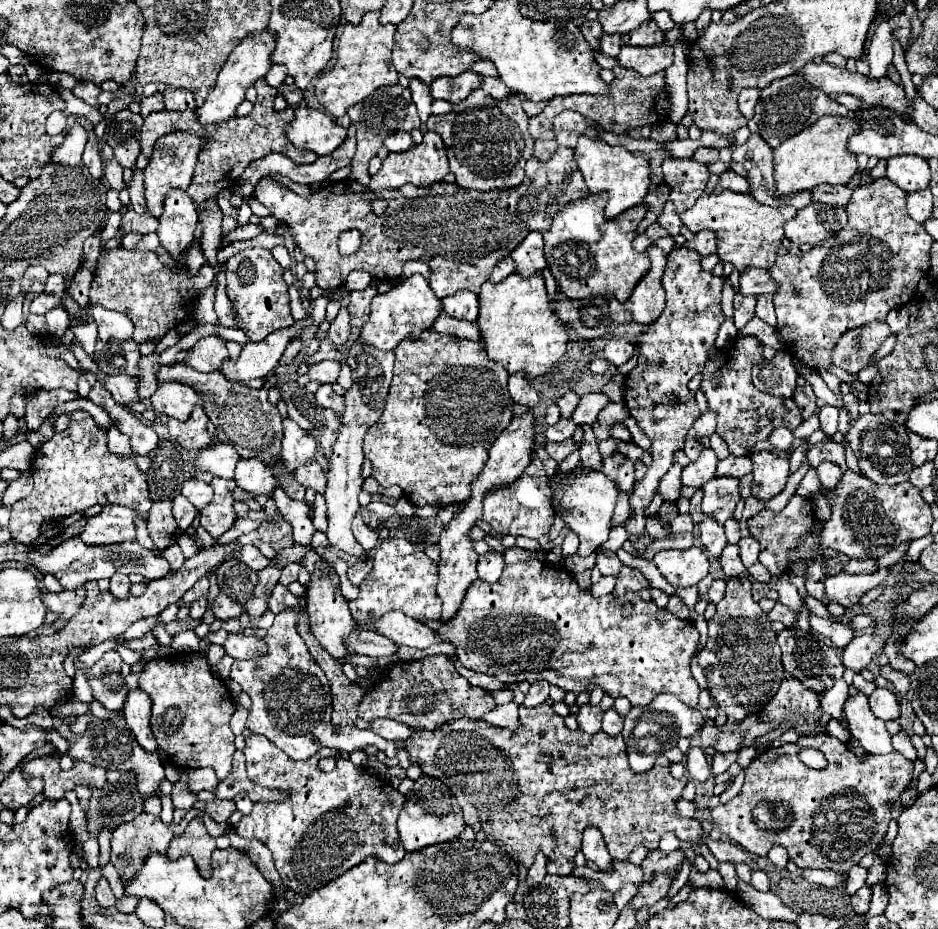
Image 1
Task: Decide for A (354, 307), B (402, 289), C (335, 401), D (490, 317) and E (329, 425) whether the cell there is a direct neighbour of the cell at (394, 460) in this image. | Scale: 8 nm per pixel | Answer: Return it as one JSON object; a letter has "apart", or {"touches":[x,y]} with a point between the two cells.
{"A":"apart","B":{"touches":[412,336]},"C":"apart","D":{"touches":[493,359]},"E":"apart"}

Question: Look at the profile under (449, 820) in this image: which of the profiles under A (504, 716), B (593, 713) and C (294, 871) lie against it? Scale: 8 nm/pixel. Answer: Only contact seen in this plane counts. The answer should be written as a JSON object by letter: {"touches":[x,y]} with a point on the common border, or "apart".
{"A":"apart","B":"apart","C":{"touches":[397,827]}}

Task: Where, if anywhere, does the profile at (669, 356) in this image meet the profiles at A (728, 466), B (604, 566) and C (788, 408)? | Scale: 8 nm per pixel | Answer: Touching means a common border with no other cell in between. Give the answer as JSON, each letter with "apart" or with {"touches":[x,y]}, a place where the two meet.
{"A":"apart","B":{"touches":[609,549]},"C":{"touches":[704,365]}}

